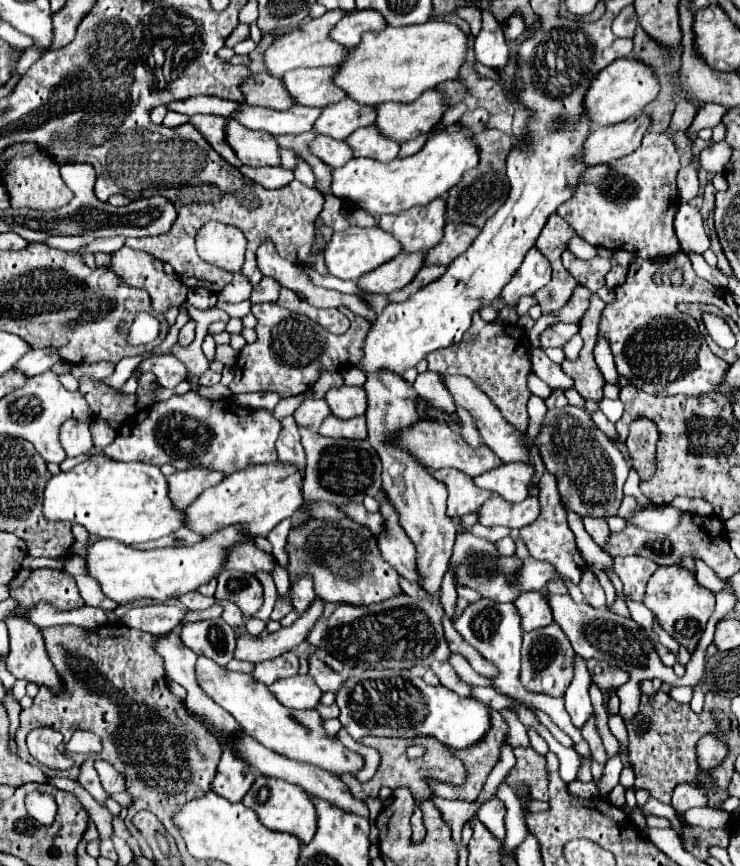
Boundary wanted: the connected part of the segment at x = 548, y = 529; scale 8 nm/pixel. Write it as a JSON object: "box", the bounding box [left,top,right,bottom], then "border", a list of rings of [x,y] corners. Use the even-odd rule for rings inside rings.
{"box":[520,472,586,584],"border":[[[544,472],[540,482],[538,482],[538,488],[540,488],[540,494],[542,494],[542,516],[538,516],[530,526],[524,526],[520,530],[520,538],[524,540],[524,544],[530,550],[532,558],[550,562],[554,568],[558,568],[560,574],[564,574],[574,584],[578,584],[586,566],[584,566],[584,558],[582,558],[580,550],[576,548],[574,534],[572,534],[570,526],[568,526],[566,510],[564,510],[564,506],[560,502],[558,488],[556,488],[556,478],[552,474],[548,474],[548,472]]]}

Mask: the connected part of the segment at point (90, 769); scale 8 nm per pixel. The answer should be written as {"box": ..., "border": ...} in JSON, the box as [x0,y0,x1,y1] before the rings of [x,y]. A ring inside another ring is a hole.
{"box":[78,760,108,806],"border":[[[88,760],[88,762],[82,764],[78,782],[80,782],[84,790],[88,790],[88,792],[94,796],[94,800],[96,800],[98,804],[106,806],[108,794],[104,792],[102,784],[100,784],[100,780],[98,780],[98,774],[96,774],[96,770],[94,770],[94,760]]]}

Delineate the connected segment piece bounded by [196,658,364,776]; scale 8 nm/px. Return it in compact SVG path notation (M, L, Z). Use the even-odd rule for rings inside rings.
M198 658L196 662L196 678L202 690L210 698L214 698L216 704L220 704L224 710L228 710L236 722L244 728L244 732L258 740L262 746L290 758L296 762L308 762L314 766L320 766L322 770L342 776L342 774L356 774L364 768L364 758L352 750L348 750L338 736L330 736L324 730L324 718L318 714L318 710L290 710L270 694L270 688L262 682L254 682L250 674L234 672L218 666L216 662L210 662L210 658Z

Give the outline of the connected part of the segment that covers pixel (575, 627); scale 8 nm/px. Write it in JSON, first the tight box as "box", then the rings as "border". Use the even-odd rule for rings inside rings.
{"box":[548,594,676,720],"border":[[[568,594],[566,596],[548,596],[548,598],[550,598],[550,608],[552,608],[554,622],[568,636],[576,654],[580,654],[586,660],[596,658],[596,660],[608,662],[608,664],[628,672],[628,676],[630,676],[628,682],[616,690],[616,694],[620,698],[620,716],[624,720],[632,720],[632,716],[638,712],[638,702],[640,702],[638,682],[660,678],[664,684],[674,686],[674,680],[676,680],[674,670],[666,668],[662,664],[662,660],[660,660],[660,656],[654,648],[652,638],[632,618],[622,618],[618,614],[608,612],[606,608],[600,608],[600,610],[592,608],[586,602],[576,604]]]}

